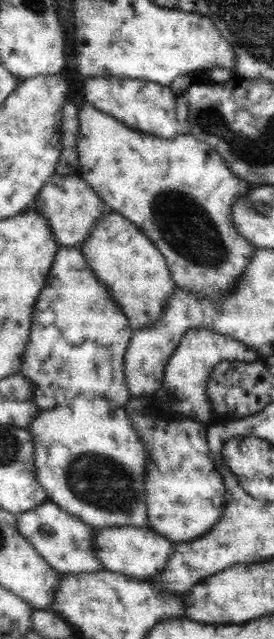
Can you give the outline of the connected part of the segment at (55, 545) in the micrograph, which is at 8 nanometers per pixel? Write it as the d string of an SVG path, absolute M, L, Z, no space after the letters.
M48 500L21 512L16 516L16 526L20 534L29 540L39 555L58 573L95 573L104 569L95 555L94 527L61 509L56 503Z

